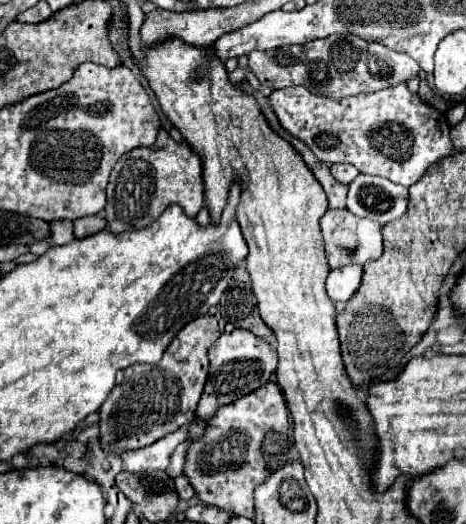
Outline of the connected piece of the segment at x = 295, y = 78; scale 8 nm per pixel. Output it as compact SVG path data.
M329 36L301 46L285 46L267 52L255 50L249 54L249 68L257 80L271 90L303 86L315 96L325 96L331 100L393 88L413 80L421 70L413 58L393 52L377 42L365 42L357 36Z

